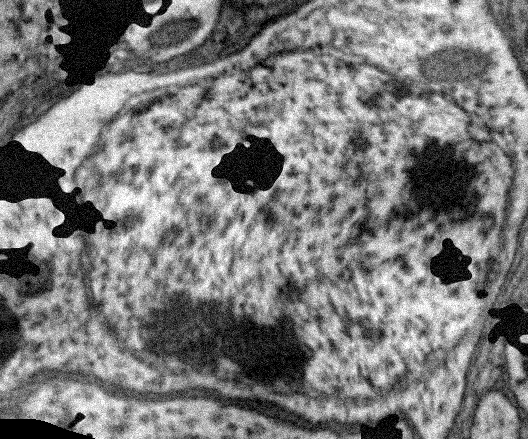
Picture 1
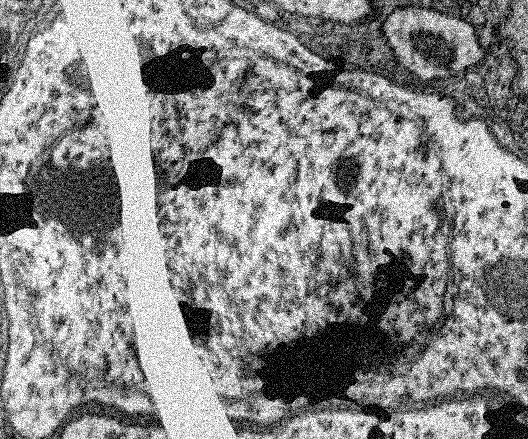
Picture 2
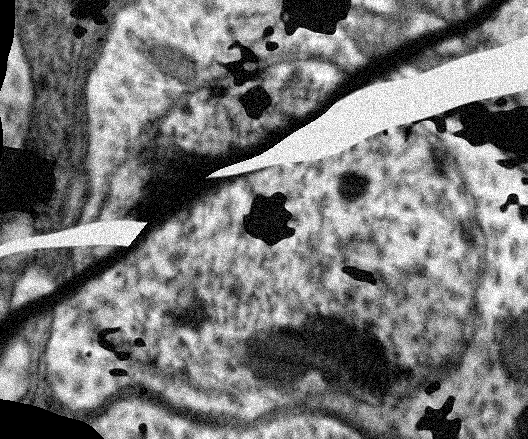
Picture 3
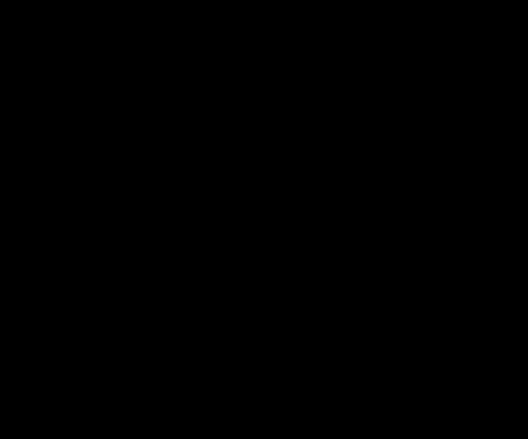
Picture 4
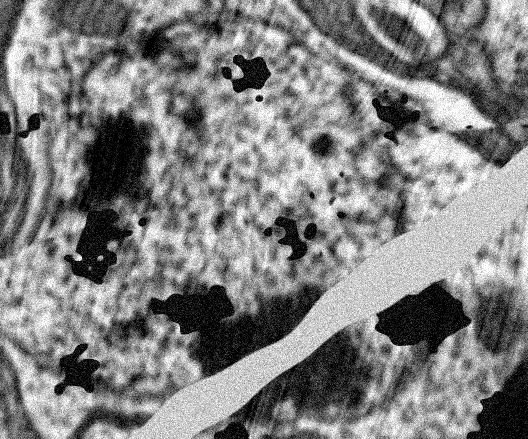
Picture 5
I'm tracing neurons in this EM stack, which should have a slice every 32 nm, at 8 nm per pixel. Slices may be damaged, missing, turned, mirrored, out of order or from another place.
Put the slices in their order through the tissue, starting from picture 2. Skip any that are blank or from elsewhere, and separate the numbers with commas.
2, 3, 5, 1

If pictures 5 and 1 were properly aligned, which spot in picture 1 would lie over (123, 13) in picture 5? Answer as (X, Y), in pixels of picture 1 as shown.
(422, 63)

